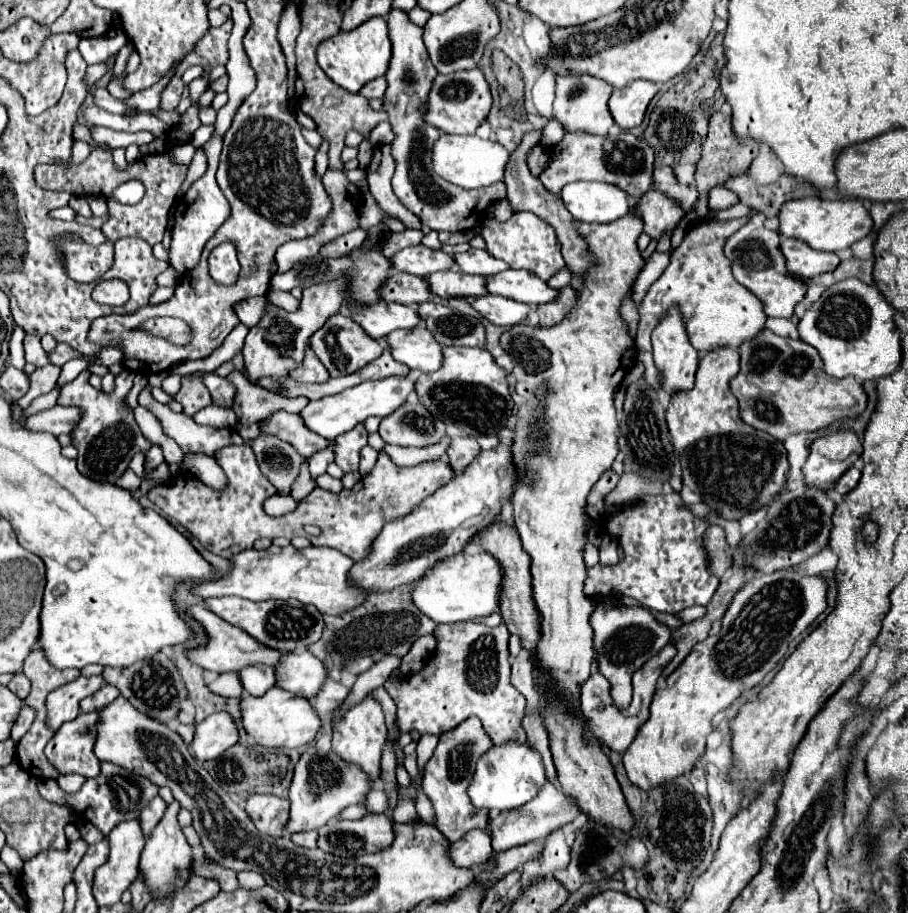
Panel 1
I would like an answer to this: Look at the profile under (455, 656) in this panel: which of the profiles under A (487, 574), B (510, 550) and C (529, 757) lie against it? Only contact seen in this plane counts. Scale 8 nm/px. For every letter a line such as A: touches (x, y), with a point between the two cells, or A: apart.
A: touches (451, 623)
B: touches (507, 627)
C: touches (508, 742)

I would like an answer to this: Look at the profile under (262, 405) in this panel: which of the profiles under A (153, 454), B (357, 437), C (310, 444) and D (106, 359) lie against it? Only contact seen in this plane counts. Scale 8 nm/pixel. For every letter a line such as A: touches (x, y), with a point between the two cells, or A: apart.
A: apart
B: apart
C: touches (279, 409)
D: apart

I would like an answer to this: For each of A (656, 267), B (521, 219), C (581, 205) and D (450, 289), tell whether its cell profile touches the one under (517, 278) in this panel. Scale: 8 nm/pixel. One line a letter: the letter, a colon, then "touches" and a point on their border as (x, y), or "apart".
A: apart
B: touches (531, 271)
C: apart
D: touches (486, 285)

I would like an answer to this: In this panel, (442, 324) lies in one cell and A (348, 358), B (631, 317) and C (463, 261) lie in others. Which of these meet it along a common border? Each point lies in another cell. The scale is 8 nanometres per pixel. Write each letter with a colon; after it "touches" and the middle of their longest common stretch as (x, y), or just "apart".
A: apart
B: apart
C: apart

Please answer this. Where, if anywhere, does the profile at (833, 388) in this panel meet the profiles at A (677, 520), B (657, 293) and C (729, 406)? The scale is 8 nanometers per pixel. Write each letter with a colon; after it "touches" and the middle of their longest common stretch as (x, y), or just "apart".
A: apart
B: touches (750, 339)
C: touches (739, 408)

